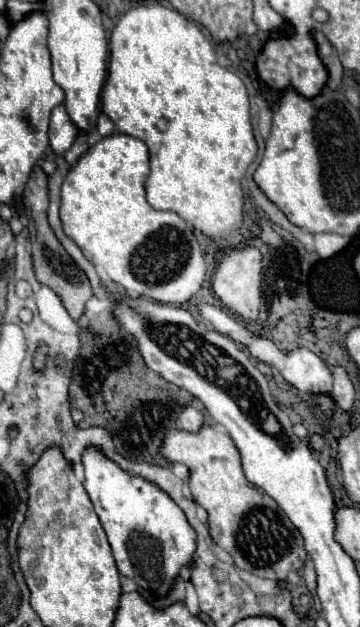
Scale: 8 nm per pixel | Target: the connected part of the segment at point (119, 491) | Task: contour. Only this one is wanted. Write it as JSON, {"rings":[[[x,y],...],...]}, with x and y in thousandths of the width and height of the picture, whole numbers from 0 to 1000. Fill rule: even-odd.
{"rings":[[[267,711],[239,715],[228,740],[239,750],[233,778],[300,855],[333,915],[372,925],[389,938],[456,951],[494,909],[533,896],[544,877],[544,848],[522,836],[511,817],[433,772],[344,753]]]}

